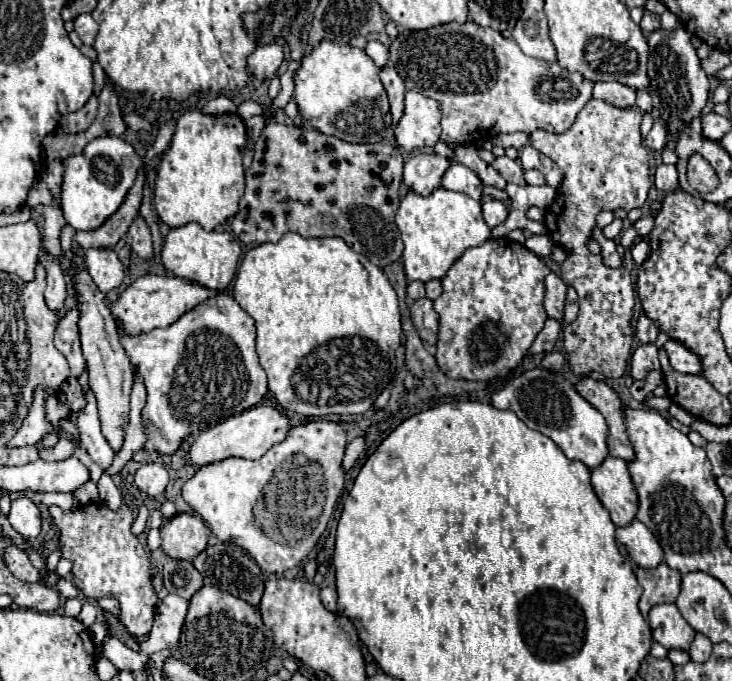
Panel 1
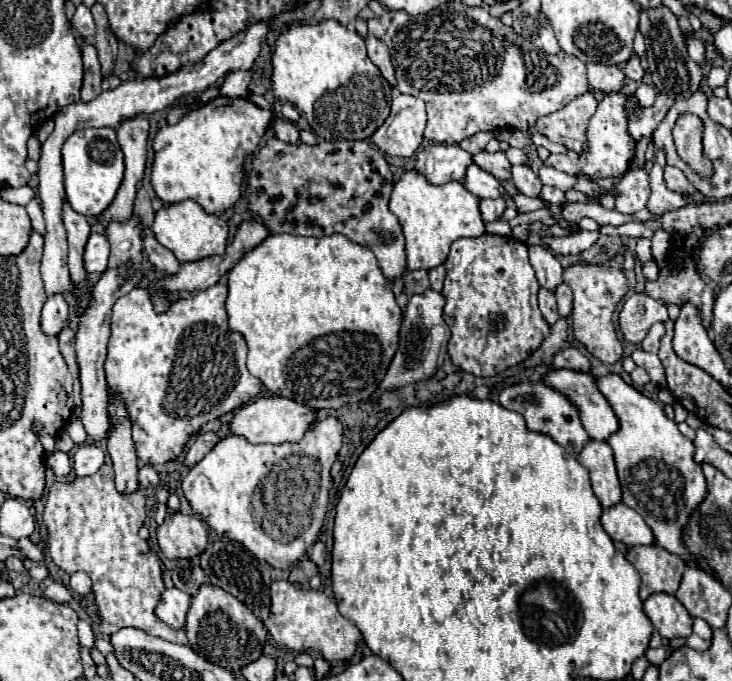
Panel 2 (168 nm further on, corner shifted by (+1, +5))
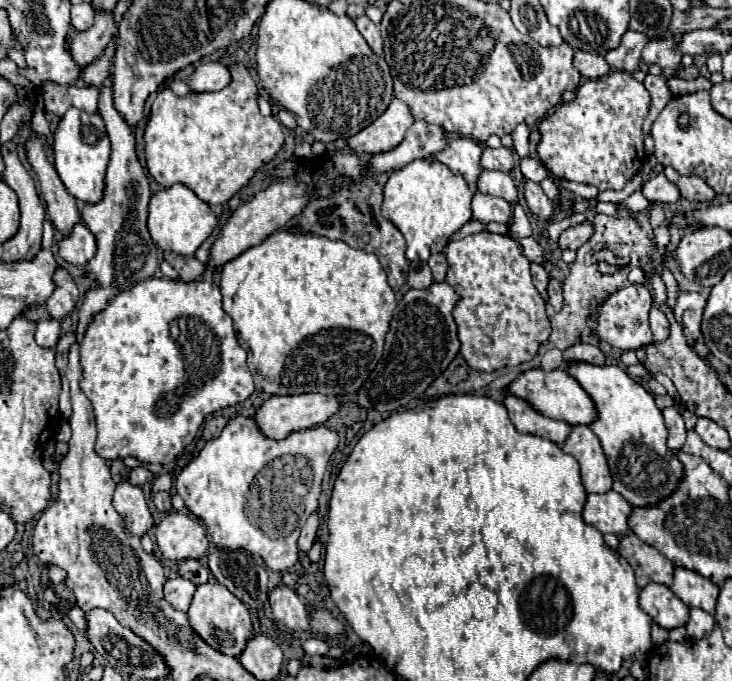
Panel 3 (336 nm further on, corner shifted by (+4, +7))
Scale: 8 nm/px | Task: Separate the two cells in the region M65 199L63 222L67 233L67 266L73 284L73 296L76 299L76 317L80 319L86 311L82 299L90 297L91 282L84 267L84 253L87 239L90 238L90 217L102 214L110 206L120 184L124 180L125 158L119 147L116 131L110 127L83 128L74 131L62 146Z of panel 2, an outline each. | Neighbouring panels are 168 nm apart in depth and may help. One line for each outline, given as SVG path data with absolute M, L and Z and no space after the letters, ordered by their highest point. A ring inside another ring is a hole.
M110 127L74 131L62 146L65 199L73 211L96 217L110 206L124 180L125 158L116 131Z
M65 202L63 207L63 222L67 233L68 257L67 266L73 284L73 296L76 299L76 317L80 319L86 311L86 303L82 299L90 297L91 282L88 271L84 267L84 253L87 239L90 238L91 228L87 217L73 211Z

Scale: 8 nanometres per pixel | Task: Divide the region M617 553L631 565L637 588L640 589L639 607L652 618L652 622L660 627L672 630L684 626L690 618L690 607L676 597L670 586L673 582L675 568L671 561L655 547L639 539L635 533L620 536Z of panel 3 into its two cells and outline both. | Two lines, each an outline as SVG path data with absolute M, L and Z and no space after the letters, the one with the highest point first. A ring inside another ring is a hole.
M635 533L620 536L616 550L631 565L638 589L643 590L647 584L672 585L675 568L671 561Z
M647 584L643 590L640 590L639 607L652 618L652 622L668 630L684 626L690 618L690 607L684 605L668 585Z

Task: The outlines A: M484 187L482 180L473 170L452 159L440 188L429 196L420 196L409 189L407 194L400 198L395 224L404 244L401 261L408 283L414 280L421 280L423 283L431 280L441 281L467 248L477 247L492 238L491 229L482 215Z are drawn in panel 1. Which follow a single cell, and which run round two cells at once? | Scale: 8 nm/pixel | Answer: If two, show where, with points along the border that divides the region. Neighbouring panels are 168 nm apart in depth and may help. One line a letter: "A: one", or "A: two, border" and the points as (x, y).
A: two, border (441, 187), (467, 193), (481, 201)

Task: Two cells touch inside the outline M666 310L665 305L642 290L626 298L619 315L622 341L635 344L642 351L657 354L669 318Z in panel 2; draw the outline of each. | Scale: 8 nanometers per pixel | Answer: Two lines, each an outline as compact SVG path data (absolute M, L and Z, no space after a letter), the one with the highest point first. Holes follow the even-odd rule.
M642 290L626 298L619 315L622 341L638 346L654 323L666 323L669 318L666 310L665 305L644 294Z
M654 323L654 325L648 330L646 338L638 344L638 348L642 349L642 351L657 354L660 347L660 340L662 340L664 332L665 323Z

